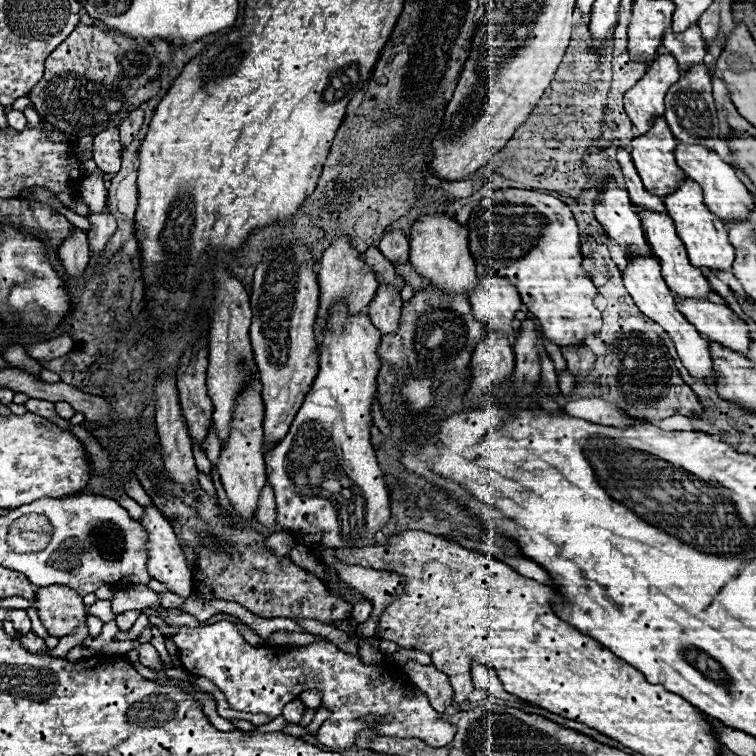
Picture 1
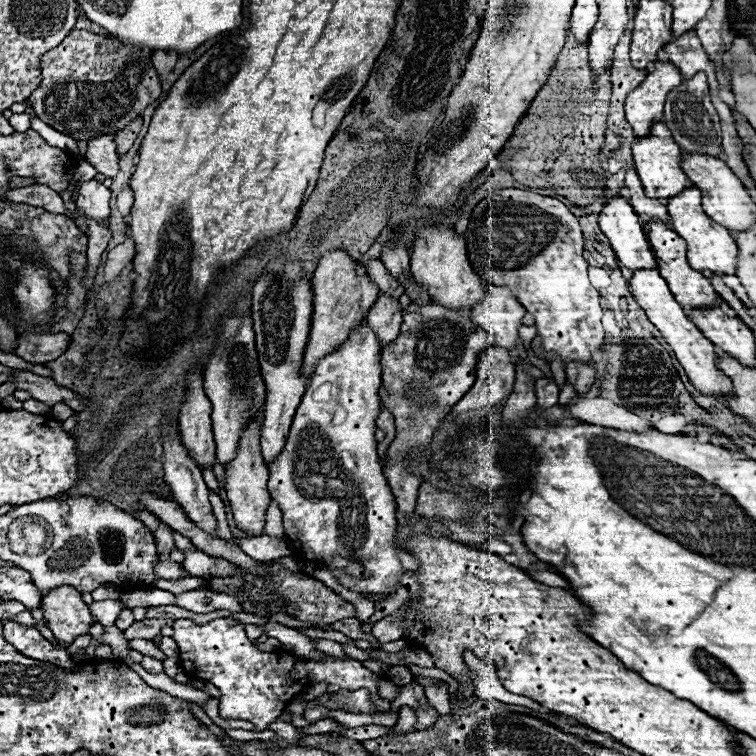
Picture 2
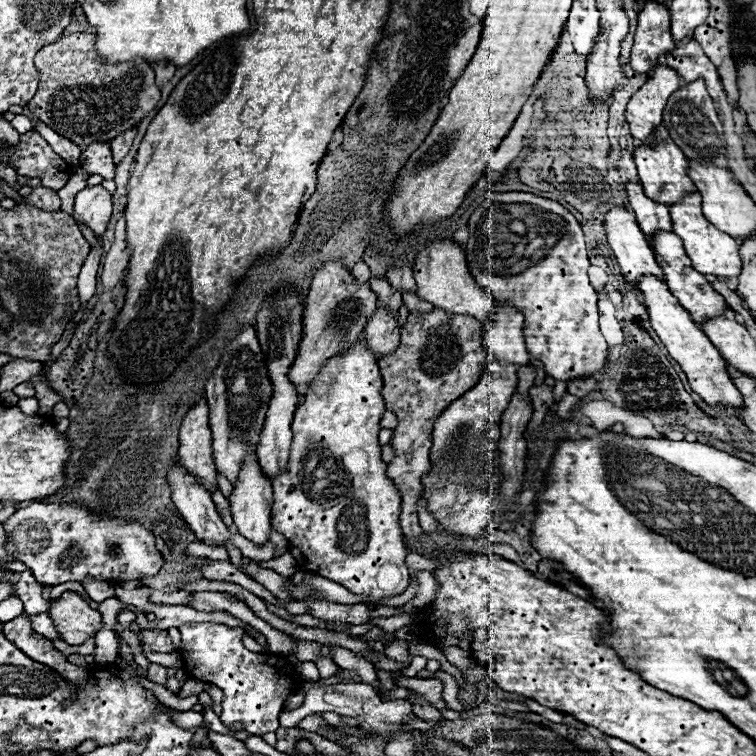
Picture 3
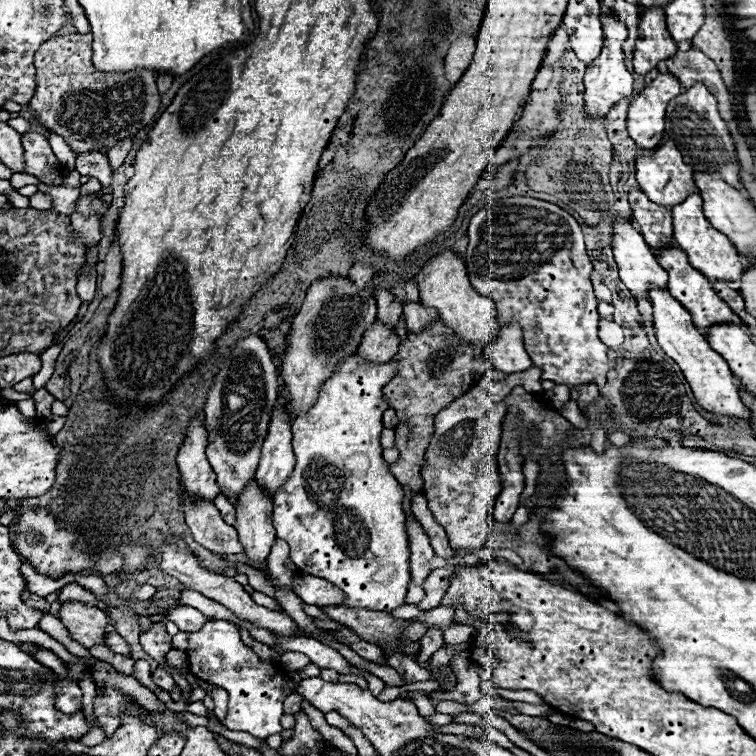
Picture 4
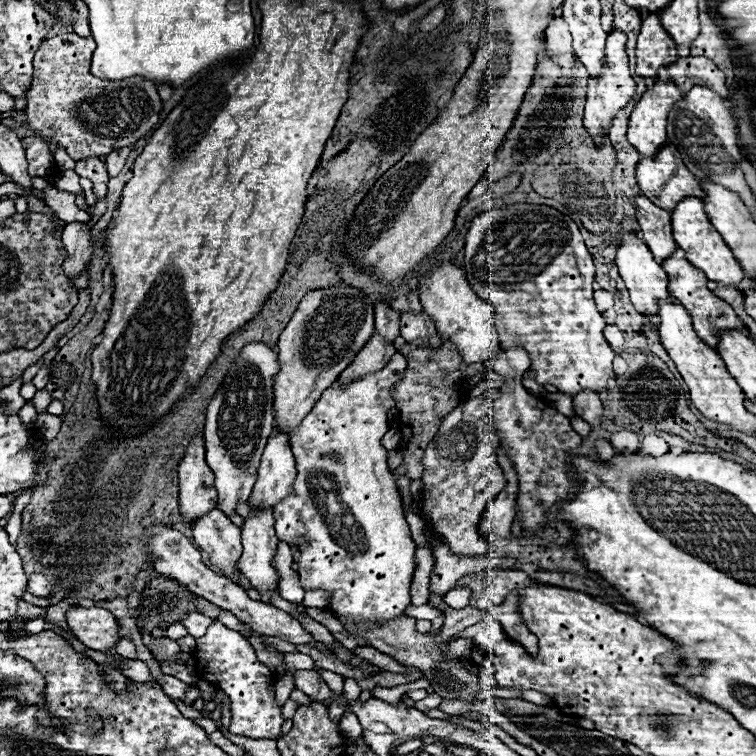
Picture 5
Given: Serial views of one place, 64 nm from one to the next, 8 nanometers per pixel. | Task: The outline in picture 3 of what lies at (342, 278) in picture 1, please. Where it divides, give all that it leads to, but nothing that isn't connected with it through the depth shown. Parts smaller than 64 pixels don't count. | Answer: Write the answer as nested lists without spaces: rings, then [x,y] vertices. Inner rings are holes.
[[[328,260],[316,270],[310,292],[306,296],[302,342],[298,348],[298,356],[288,374],[294,386],[298,388],[300,402],[306,396],[310,382],[316,378],[318,370],[322,368],[322,362],[326,362],[334,354],[342,354],[342,350],[348,350],[358,340],[358,336],[362,336],[370,312],[376,306],[378,298],[370,290],[368,282],[358,282],[342,262]]]

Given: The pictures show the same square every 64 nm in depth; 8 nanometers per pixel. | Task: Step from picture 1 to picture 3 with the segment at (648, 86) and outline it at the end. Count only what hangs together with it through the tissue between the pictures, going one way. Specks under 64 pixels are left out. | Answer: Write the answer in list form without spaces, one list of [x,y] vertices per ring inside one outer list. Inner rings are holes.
[[[656,66],[646,84],[628,100],[626,122],[640,142],[654,142],[654,130],[662,124],[662,110],[668,96],[680,88],[680,76],[668,66]]]

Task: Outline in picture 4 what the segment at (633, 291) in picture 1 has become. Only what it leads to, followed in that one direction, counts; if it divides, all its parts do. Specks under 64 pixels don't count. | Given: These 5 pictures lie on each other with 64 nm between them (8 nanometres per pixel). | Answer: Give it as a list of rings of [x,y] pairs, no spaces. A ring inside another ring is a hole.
[[[652,284],[648,296],[650,296],[650,302],[652,302],[652,310],[654,310],[656,338],[662,346],[662,350],[684,372],[684,376],[686,376],[686,380],[692,388],[692,394],[696,396],[696,402],[704,410],[724,414],[724,416],[732,416],[732,418],[740,418],[740,420],[748,420],[750,410],[746,410],[746,406],[742,404],[742,400],[738,396],[738,386],[734,384],[734,378],[732,378],[730,368],[726,366],[726,360],[696,330],[688,310],[682,308],[678,302],[674,302],[674,298],[670,298],[670,292],[666,288],[658,288],[658,286]]]

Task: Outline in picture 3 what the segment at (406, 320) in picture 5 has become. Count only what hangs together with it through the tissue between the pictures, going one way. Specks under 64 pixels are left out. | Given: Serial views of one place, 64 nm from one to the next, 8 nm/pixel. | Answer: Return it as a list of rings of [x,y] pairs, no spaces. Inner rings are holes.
[[[402,290],[402,296],[404,296],[404,302],[406,302],[406,306],[408,306],[408,310],[410,312],[428,312],[430,308],[434,308],[430,302],[424,302],[418,294],[414,294],[414,292],[408,292],[408,290]]]

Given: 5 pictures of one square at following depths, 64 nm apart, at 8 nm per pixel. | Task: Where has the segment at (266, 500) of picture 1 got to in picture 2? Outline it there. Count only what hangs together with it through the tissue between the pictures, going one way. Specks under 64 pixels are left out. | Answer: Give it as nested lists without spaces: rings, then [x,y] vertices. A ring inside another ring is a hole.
[[[270,500],[264,516],[264,532],[270,536],[284,536],[284,528],[280,522],[280,508],[274,500]]]

